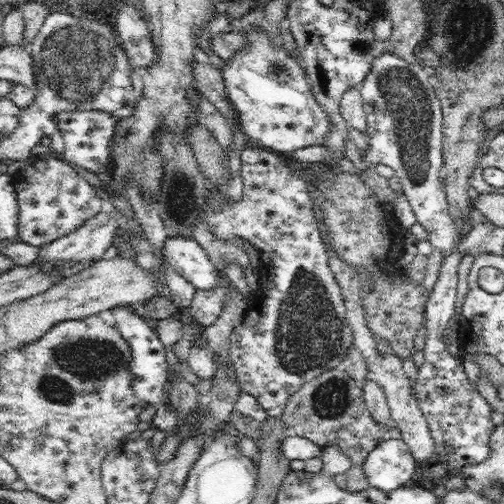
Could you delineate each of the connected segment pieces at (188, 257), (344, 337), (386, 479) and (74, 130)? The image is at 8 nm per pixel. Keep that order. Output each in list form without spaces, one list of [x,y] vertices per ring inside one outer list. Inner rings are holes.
[[[182,237],[166,240],[165,261],[182,277],[186,278],[195,289],[216,289],[220,280],[208,254],[194,239]]]
[[[266,148],[241,150],[241,175],[243,195],[238,202],[226,197],[219,205],[208,209],[208,227],[222,240],[236,237],[245,239],[260,253],[258,289],[251,293],[248,310],[260,314],[256,322],[241,322],[230,334],[229,358],[236,372],[240,390],[255,396],[264,407],[268,417],[280,418],[288,399],[303,384],[316,379],[326,370],[343,365],[349,348],[353,345],[352,329],[346,319],[344,300],[338,281],[329,268],[329,257],[322,241],[308,180],[290,171],[286,165],[289,158]]]
[[[384,437],[362,464],[370,489],[391,491],[416,478],[416,459],[402,439]]]
[[[62,110],[60,114],[54,116],[54,119],[56,119],[56,127],[62,133],[65,146],[62,154],[66,162],[76,164],[101,176],[101,172],[105,171],[109,163],[111,142],[119,119],[103,110]]]

